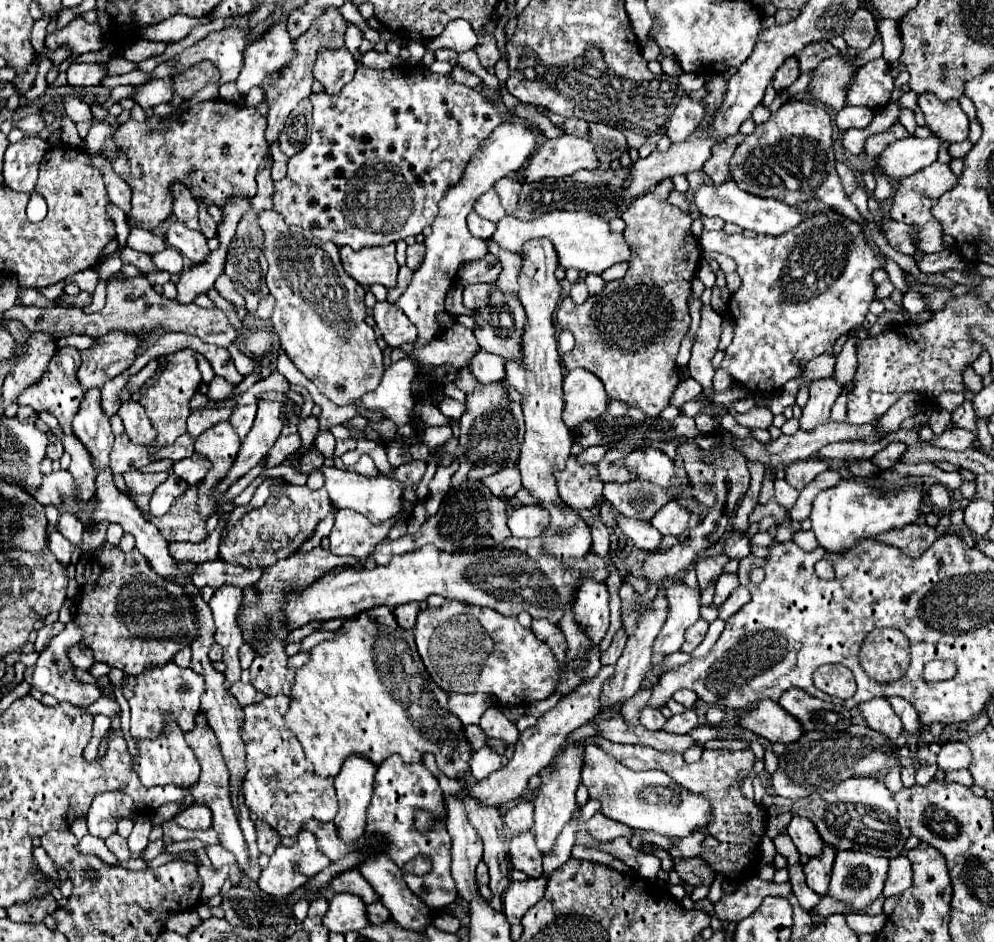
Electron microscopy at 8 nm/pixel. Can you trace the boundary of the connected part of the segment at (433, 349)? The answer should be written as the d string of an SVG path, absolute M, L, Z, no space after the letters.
M455 322L454 325L446 329L442 336L437 337L428 345L424 347L416 347L414 355L418 359L420 365L444 365L444 363L450 363L450 365L466 365L470 361L470 357L474 357L474 353L478 353L480 347L474 347L476 345L476 339L472 335L472 330L465 326Z

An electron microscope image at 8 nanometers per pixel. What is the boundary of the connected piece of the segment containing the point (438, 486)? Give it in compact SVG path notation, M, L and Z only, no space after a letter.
M452 461L448 467L438 465L436 475L432 477L430 485L428 485L428 499L426 499L426 511L428 515L434 515L442 503L442 499L446 497L446 493L450 491L450 479L452 475L458 471L458 461Z

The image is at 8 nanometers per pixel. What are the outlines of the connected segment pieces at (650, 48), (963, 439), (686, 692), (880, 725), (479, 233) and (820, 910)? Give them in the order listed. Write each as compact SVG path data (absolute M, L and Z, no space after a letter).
M650 31L648 43L646 43L646 47L642 49L642 53L644 53L644 59L646 59L646 61L658 59L658 55L660 55L660 47L658 47L658 43L656 43L656 39L654 39L654 31Z
M952 427L946 433L942 433L940 437L934 437L932 445L942 447L942 449L968 449L968 447L972 447L974 439L976 439L976 433Z
M680 689L680 691L674 693L674 699L676 699L678 703L682 703L686 709L690 709L690 707L694 705L694 701L696 701L696 693L690 691L690 689Z
M870 699L860 703L860 711L868 721L868 727L874 731L884 733L888 739L896 741L902 733L902 721L900 717L894 713L892 705L888 703L888 699Z
M472 211L468 215L468 229L474 237L480 237L480 239L490 239L496 231L496 223L490 223L488 219L480 217L476 211Z
M829 896L821 898L820 902L814 908L818 916L827 917L832 914L845 914L848 911L848 903L840 902Z

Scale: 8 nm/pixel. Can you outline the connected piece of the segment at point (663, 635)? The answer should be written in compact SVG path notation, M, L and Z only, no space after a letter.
M672 583L666 589L668 617L654 641L654 653L670 655L680 649L684 631L700 619L700 589L688 587L686 583Z

